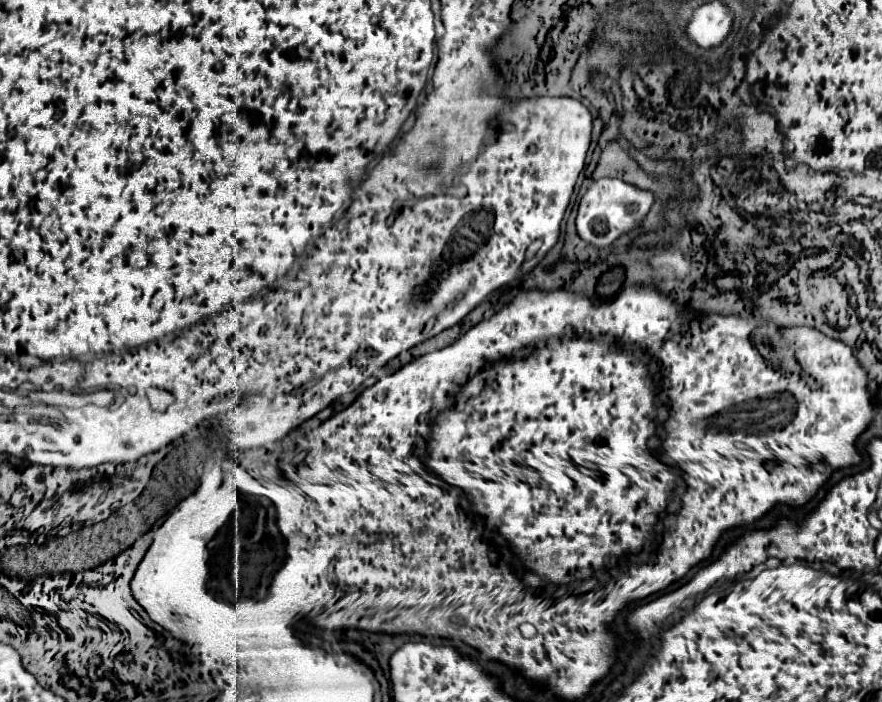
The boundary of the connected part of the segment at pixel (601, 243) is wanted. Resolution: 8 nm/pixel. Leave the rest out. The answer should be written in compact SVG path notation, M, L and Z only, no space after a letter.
M598 179L590 185L590 191L580 201L578 217L576 217L576 229L578 235L596 247L606 247L612 241L616 241L622 233L628 233L634 229L634 225L640 225L644 215L650 211L652 195L648 191L640 191L634 185L628 185L620 179Z

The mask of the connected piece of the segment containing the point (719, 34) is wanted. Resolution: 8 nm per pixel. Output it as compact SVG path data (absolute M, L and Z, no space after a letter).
M712 1L694 11L686 33L696 45L710 49L726 39L730 27L732 27L730 11L720 1Z

